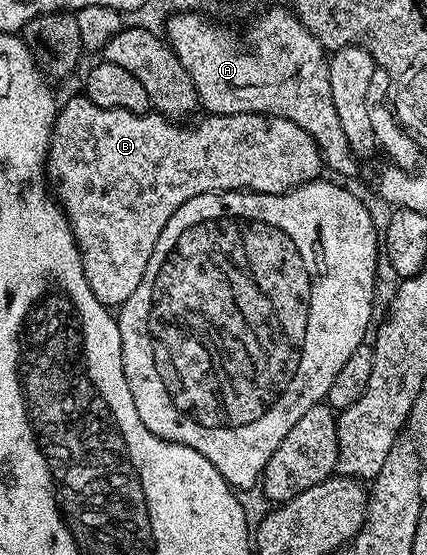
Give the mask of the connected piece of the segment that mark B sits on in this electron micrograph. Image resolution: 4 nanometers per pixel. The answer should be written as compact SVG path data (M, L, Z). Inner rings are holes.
M86 95L71 97L67 102L62 102L61 108L55 116L55 129L51 132L51 148L47 150L45 162L45 173L53 186L54 196L60 205L63 206L64 213L67 214L68 221L71 222L71 229L75 232L75 241L79 244L79 254L83 260L83 270L89 279L89 287L93 287L95 297L108 307L118 307L137 291L137 286L141 283L141 275L145 275L145 267L149 267L149 255L153 255L153 247L165 231L165 223L189 199L197 195L206 193L230 193L232 191L250 191L252 193L288 193L290 189L296 189L298 185L306 185L307 182L316 180L320 176L319 171L323 169L322 157L319 153L317 143L297 123L293 123L284 117L268 117L265 113L234 113L233 115L204 116L204 121L200 125L195 125L192 129L183 123L168 121L166 117L160 117L158 113L130 113L120 109L102 109L97 107Z

